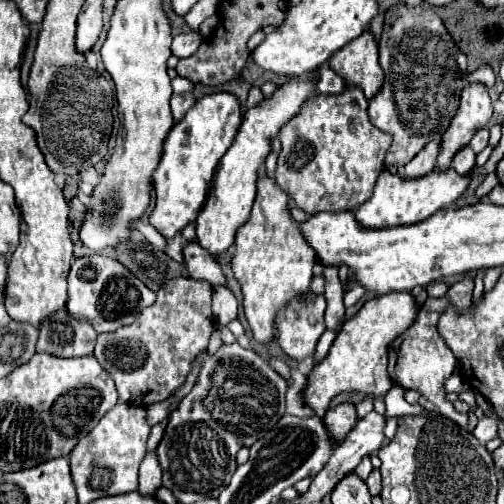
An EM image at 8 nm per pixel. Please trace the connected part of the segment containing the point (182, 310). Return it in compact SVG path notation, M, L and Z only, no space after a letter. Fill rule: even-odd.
M173 278L157 292L157 302L141 310L139 318L109 334L99 334L95 358L113 376L119 400L139 406L163 402L175 394L193 368L195 358L207 348L215 330L211 314L211 286L193 278Z

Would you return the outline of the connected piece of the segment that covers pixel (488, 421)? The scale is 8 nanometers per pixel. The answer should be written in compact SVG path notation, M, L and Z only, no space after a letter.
M483 416L481 422L477 424L477 428L473 430L473 434L475 434L483 444L487 444L489 440L497 438L497 422L495 422L493 418L489 418L489 416Z

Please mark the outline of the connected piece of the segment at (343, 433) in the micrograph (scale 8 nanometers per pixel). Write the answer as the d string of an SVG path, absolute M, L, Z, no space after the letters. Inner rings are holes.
M353 404L335 406L335 408L327 410L327 414L323 416L323 422L325 422L325 426L329 426L329 434L333 434L333 438L337 438L337 442L341 442L343 438L347 438L351 428L357 424L355 406Z

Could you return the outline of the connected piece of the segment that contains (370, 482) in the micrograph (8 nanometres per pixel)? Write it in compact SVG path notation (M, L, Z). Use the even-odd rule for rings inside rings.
M373 470L369 474L369 478L365 480L365 484L367 484L371 496L379 496L381 494L381 474L379 474L379 470Z

